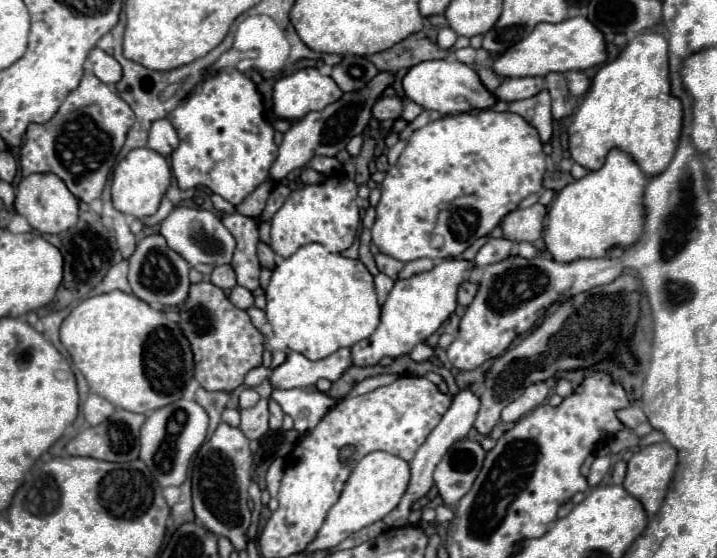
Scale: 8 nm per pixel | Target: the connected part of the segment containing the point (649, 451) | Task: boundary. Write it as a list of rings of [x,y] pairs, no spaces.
[[[669,442],[645,446],[627,462],[627,478],[623,488],[645,506],[649,518],[653,518],[661,508],[675,468],[677,450]]]

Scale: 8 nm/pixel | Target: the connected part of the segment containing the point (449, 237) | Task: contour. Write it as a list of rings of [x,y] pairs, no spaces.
[[[483,110],[475,116],[463,112],[431,122],[409,138],[397,164],[389,168],[381,184],[377,220],[371,228],[373,244],[379,252],[401,262],[417,258],[447,260],[461,256],[475,240],[489,236],[491,230],[519,206],[523,198],[541,192],[545,174],[545,154],[537,130],[513,112]]]

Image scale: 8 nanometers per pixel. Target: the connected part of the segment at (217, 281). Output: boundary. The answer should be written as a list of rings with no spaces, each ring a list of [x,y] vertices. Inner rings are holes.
[[[217,266],[217,268],[209,274],[209,280],[211,280],[215,286],[223,288],[223,290],[231,290],[231,288],[237,286],[237,282],[235,282],[235,272],[233,272],[231,266]]]

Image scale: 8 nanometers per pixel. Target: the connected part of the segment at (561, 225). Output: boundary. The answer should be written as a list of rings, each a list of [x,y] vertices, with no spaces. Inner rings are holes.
[[[611,150],[603,168],[567,184],[549,206],[543,234],[547,250],[557,262],[569,264],[569,260],[607,256],[613,246],[633,246],[643,232],[645,184],[649,178],[641,168],[625,152]]]

